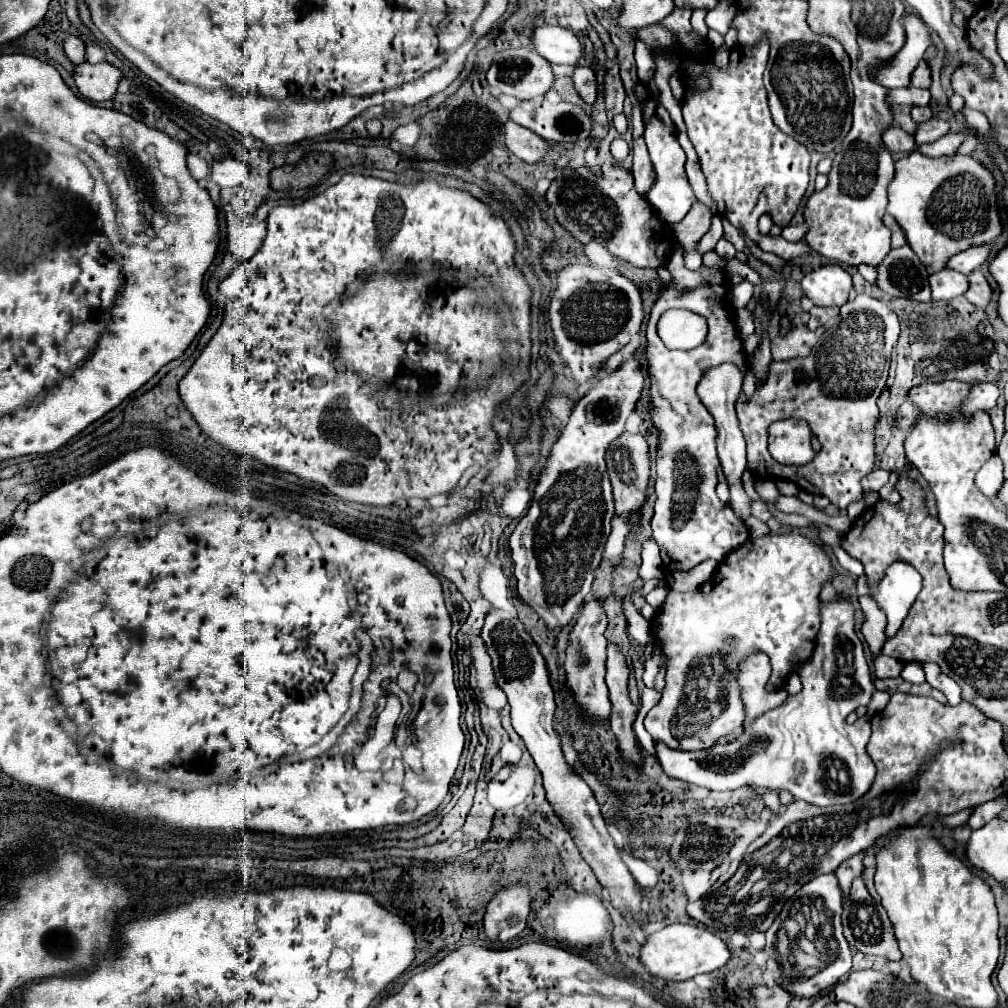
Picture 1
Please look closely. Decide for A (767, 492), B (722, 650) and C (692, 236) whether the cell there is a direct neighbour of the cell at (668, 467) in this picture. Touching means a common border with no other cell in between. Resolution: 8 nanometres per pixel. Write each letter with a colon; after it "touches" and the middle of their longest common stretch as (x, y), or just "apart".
A: apart
B: touches (734, 550)
C: touches (683, 258)

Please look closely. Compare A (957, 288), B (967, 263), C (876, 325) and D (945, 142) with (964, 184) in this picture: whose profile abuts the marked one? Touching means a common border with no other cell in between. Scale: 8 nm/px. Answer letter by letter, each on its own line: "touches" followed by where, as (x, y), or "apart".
A: touches (937, 272)
B: touches (965, 250)
C: apart
D: touches (931, 156)

